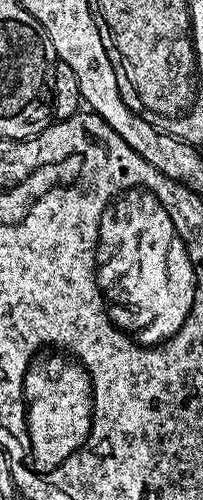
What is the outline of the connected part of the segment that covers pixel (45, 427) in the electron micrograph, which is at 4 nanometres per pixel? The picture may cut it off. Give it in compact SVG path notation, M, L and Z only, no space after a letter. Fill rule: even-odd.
M48 356L44 364L33 362L28 366L27 379L44 380L44 392L48 395L27 397L26 400L30 456L33 461L37 460L37 465L46 467L43 468L46 470L59 469L75 452L84 447L86 439L85 429L76 428L76 420L83 416L85 419L85 398L91 397L92 379L83 364L65 356ZM80 396L84 396L84 400Z

